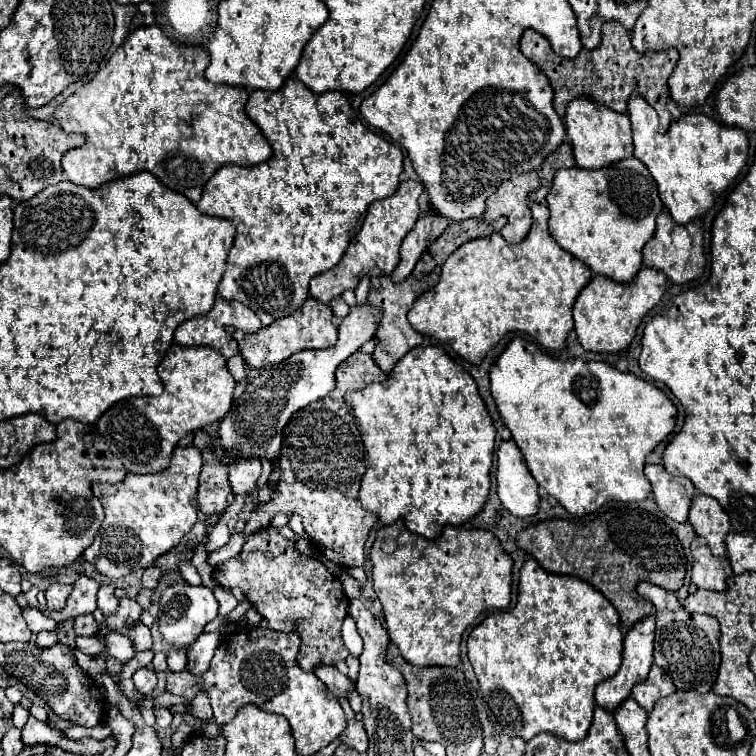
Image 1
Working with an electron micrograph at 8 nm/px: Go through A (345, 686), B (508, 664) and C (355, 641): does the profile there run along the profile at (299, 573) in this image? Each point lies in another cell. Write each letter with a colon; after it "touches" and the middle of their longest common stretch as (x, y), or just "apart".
A: touches (322, 666)
B: apart
C: touches (341, 635)

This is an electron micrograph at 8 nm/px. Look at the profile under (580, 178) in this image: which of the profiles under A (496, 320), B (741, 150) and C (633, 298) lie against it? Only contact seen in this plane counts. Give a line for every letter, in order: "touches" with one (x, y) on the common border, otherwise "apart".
A: touches (561, 246)
B: touches (652, 177)
C: touches (614, 279)

